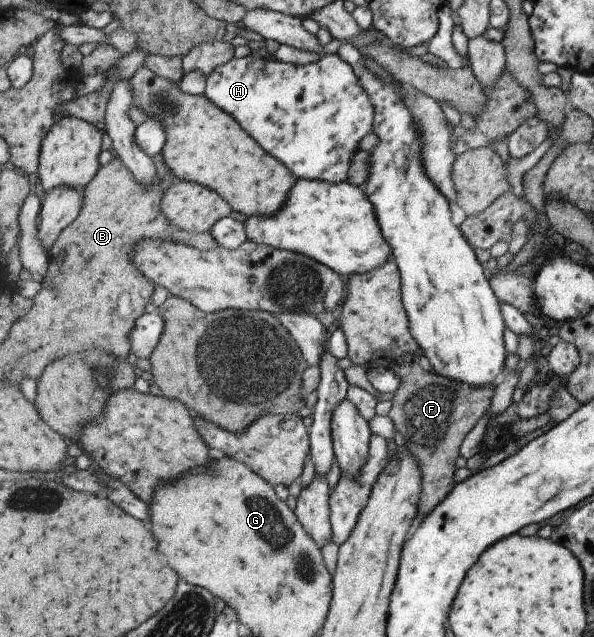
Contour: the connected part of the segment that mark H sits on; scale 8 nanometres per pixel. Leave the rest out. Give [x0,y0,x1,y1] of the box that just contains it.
[205,53,376,184]

